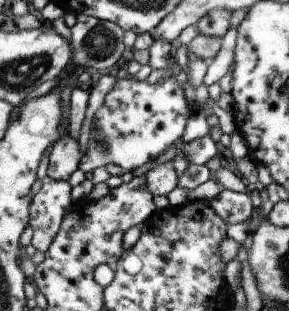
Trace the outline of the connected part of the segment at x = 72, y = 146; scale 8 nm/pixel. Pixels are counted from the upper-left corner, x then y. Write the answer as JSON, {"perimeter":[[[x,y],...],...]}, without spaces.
{"perimeter":[[[67,133],[62,140],[58,140],[49,154],[48,176],[57,181],[68,182],[70,176],[78,168],[82,168],[85,155],[80,152],[78,140]]]}

